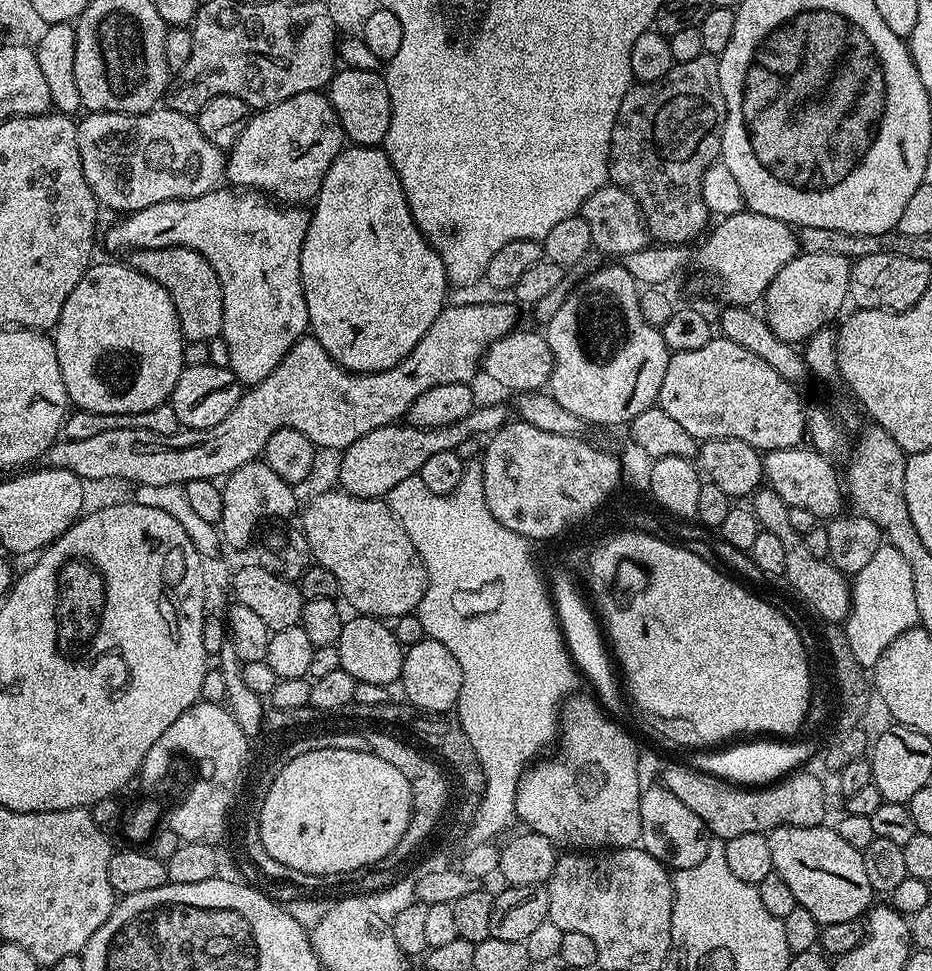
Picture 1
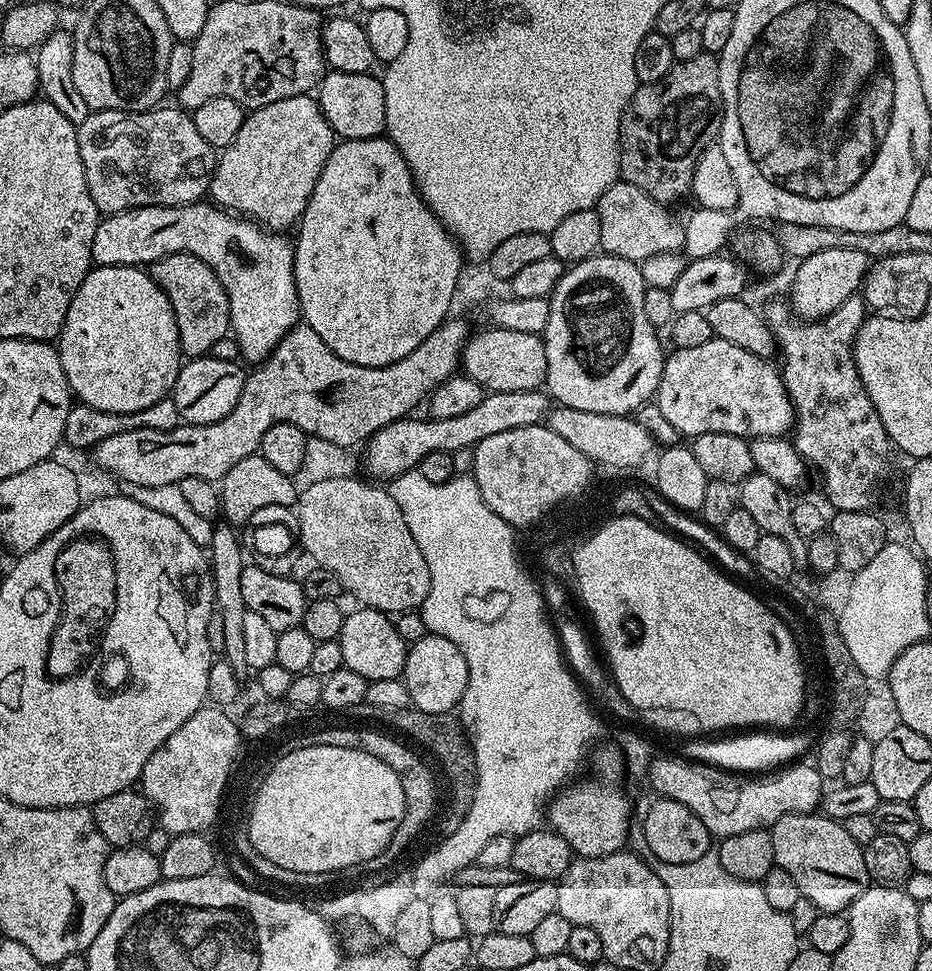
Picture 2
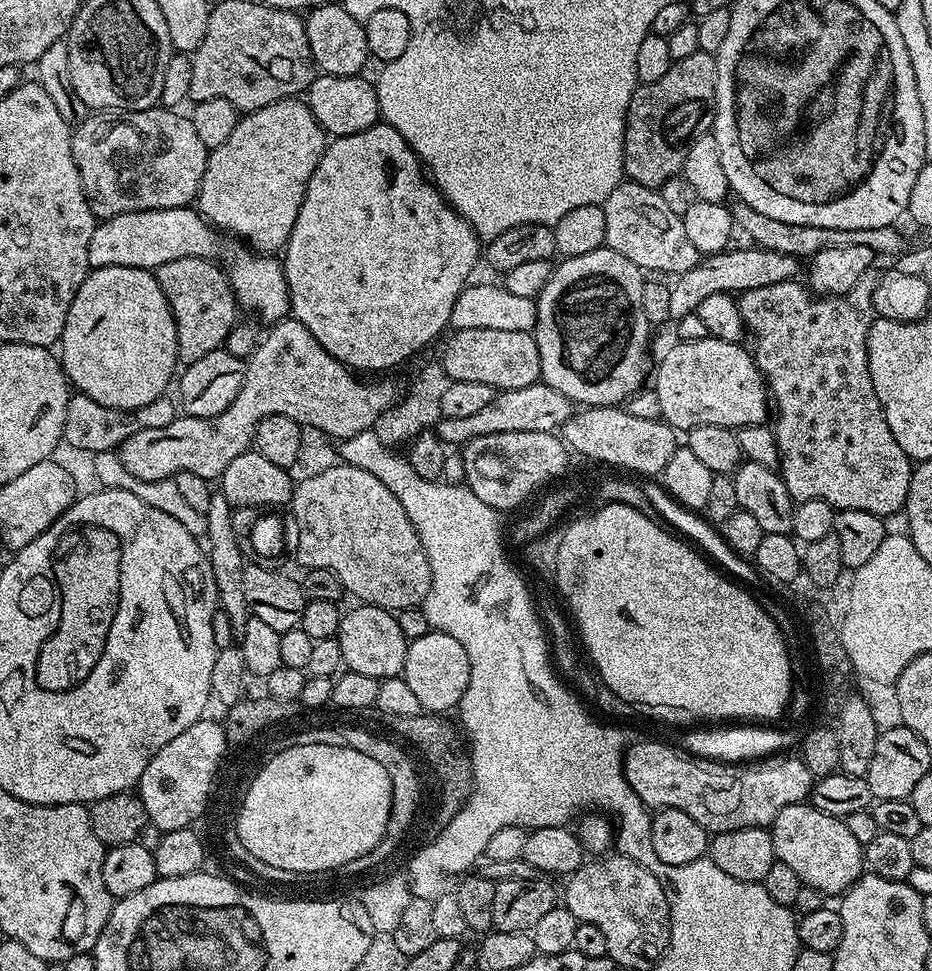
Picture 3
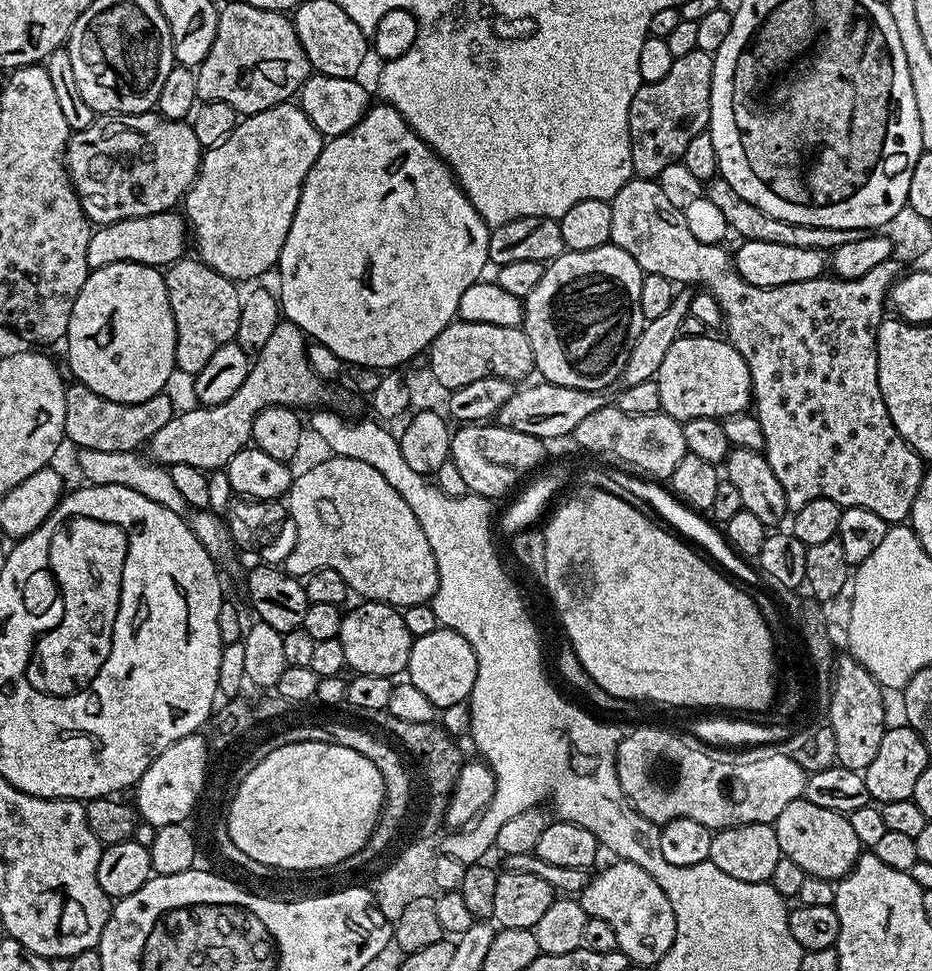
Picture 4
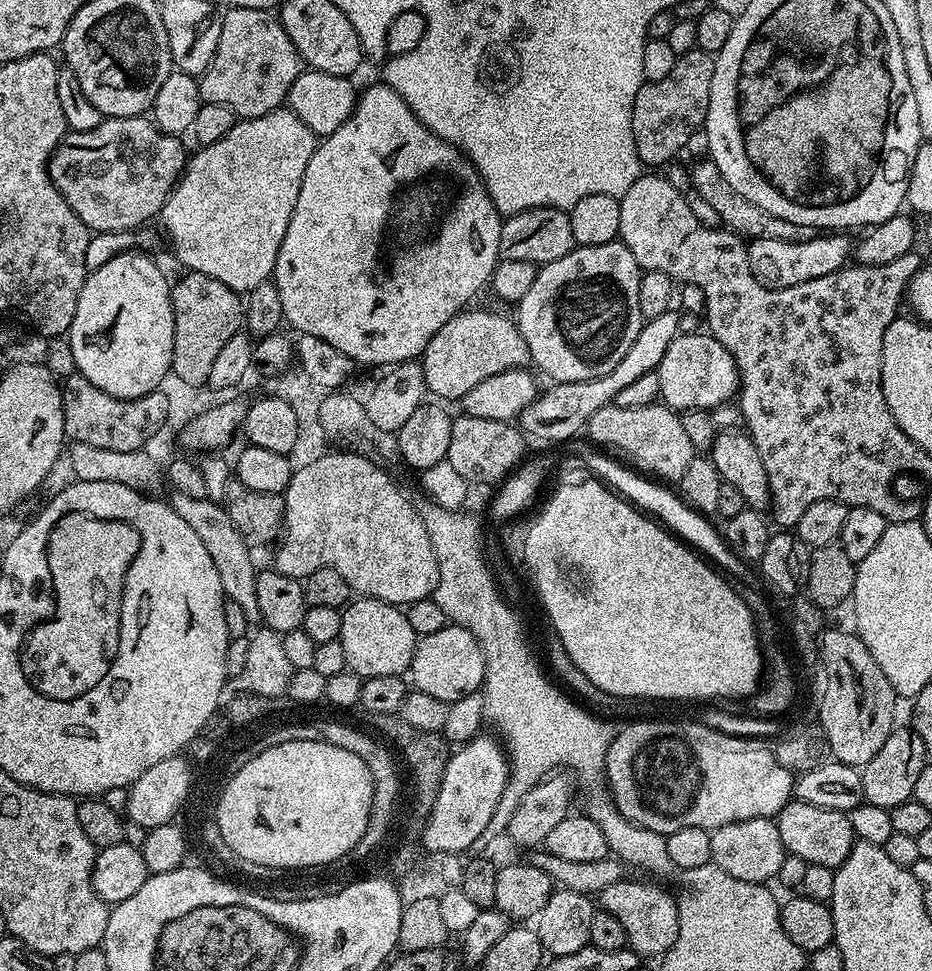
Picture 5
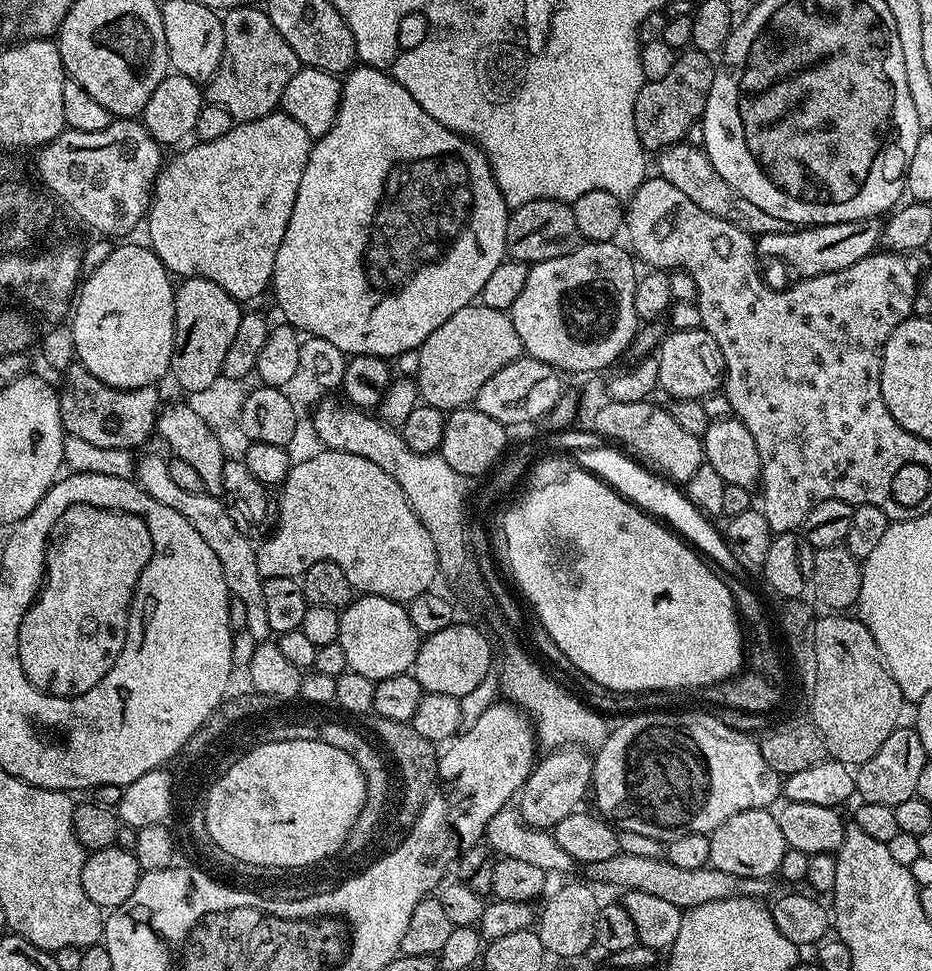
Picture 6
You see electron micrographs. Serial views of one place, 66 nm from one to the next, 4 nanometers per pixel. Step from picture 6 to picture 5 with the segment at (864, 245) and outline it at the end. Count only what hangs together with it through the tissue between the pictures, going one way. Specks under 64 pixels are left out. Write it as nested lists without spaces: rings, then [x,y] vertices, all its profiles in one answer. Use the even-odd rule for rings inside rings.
[[[832,230],[827,234],[818,234],[802,242],[782,242],[778,238],[758,238],[748,244],[748,261],[750,270],[763,284],[777,290],[786,290],[790,286],[798,286],[802,282],[810,282],[814,278],[822,278],[826,274],[834,274],[839,268],[849,263],[854,252],[854,240],[851,235],[840,230]]]

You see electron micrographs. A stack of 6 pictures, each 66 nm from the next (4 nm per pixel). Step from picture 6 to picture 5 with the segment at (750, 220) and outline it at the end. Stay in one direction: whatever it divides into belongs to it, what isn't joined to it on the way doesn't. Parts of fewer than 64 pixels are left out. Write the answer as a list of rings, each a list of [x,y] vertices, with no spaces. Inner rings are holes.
[[[711,158],[701,159],[693,164],[696,164],[692,168],[692,188],[696,191],[695,195],[715,211],[719,223],[729,232],[734,232],[749,241],[758,238],[778,238],[782,242],[802,242],[818,235],[818,229],[814,226],[802,226],[786,222],[786,218],[774,218],[774,214],[766,214],[762,206],[754,206],[750,198],[742,198],[742,194],[738,194],[734,186],[730,186],[730,182],[722,178],[722,170],[718,170],[718,166]]]

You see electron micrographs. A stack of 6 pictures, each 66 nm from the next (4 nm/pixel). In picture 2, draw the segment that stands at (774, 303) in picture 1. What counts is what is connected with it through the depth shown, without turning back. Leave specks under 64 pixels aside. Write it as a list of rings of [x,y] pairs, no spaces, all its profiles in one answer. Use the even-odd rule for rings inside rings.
[[[822,250],[822,254],[810,254],[810,258],[799,261],[795,267],[790,307],[799,319],[807,322],[828,316],[861,291],[870,257],[862,254],[862,250]]]

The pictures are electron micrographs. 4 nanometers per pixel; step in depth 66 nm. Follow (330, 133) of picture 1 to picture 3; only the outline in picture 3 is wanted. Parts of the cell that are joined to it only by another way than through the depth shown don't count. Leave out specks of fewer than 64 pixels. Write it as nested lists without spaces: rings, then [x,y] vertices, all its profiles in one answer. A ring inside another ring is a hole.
[[[289,98],[274,102],[270,106],[251,109],[247,114],[241,115],[240,120],[234,126],[234,134],[230,134],[230,138],[226,138],[226,142],[222,142],[222,146],[213,148],[208,153],[206,174],[200,187],[200,193],[196,199],[196,206],[200,215],[203,216],[212,227],[219,228],[221,232],[235,239],[244,241],[254,252],[261,254],[279,253],[284,245],[287,244],[290,234],[294,230],[294,222],[298,222],[298,210],[301,209],[302,202],[304,201],[306,186],[309,184],[310,178],[322,158],[325,147],[326,133],[324,127],[316,121],[314,114],[310,111],[307,103],[305,103],[303,99]]]

